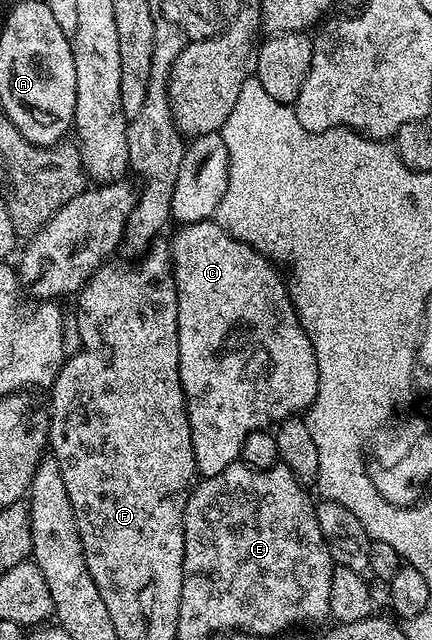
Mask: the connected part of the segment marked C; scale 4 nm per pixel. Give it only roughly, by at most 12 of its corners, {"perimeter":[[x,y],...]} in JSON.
{"perimeter":[[216,220],[171,240],[202,478],[304,414],[282,270]]}

